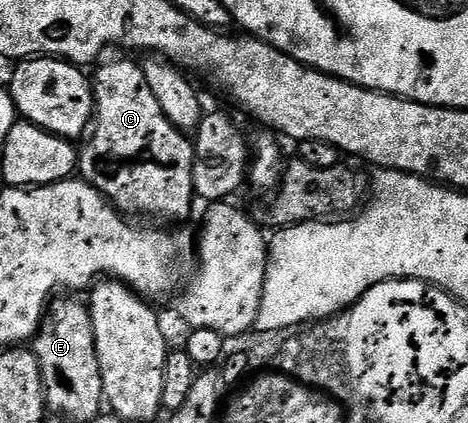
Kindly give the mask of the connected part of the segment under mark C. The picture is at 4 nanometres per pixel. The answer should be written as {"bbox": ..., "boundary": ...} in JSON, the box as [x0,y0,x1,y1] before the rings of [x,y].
{"bbox":[78,62,196,218],"boundary":[[[108,62],[94,74],[94,129],[78,150],[78,174],[109,199],[125,216],[153,214],[156,218],[184,218],[192,210],[192,165],[196,147],[185,131],[170,122],[154,96],[141,67],[132,62]]]}

